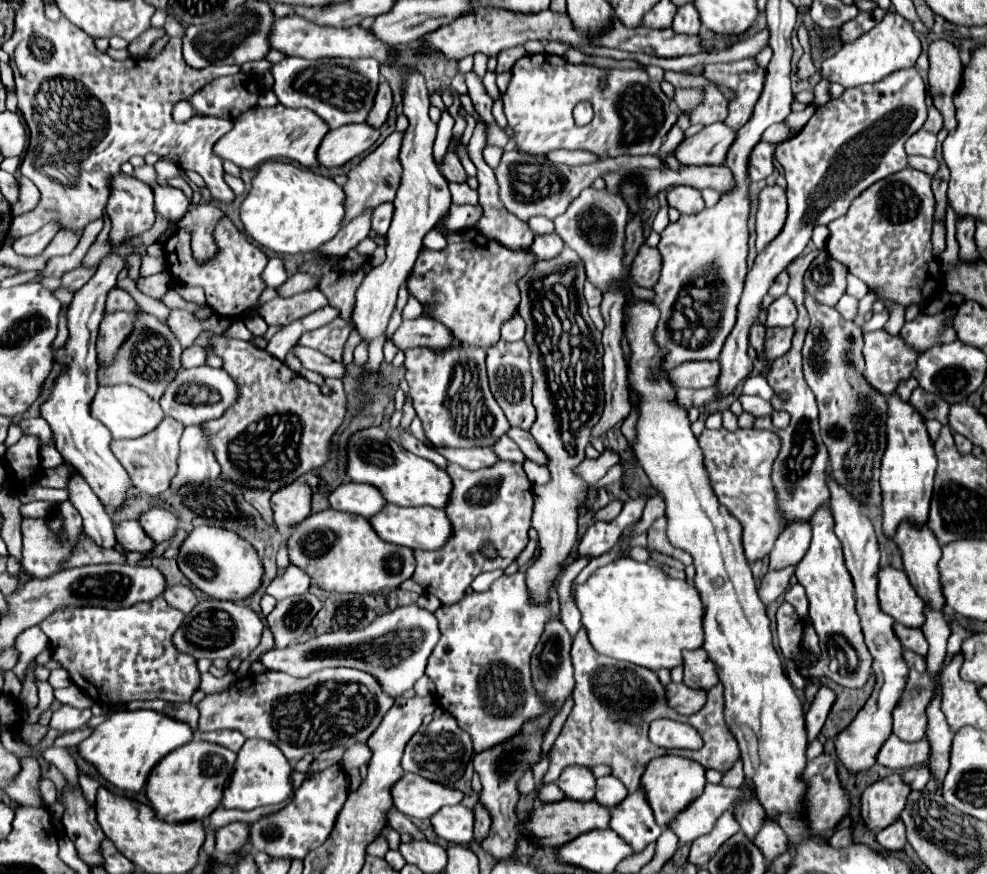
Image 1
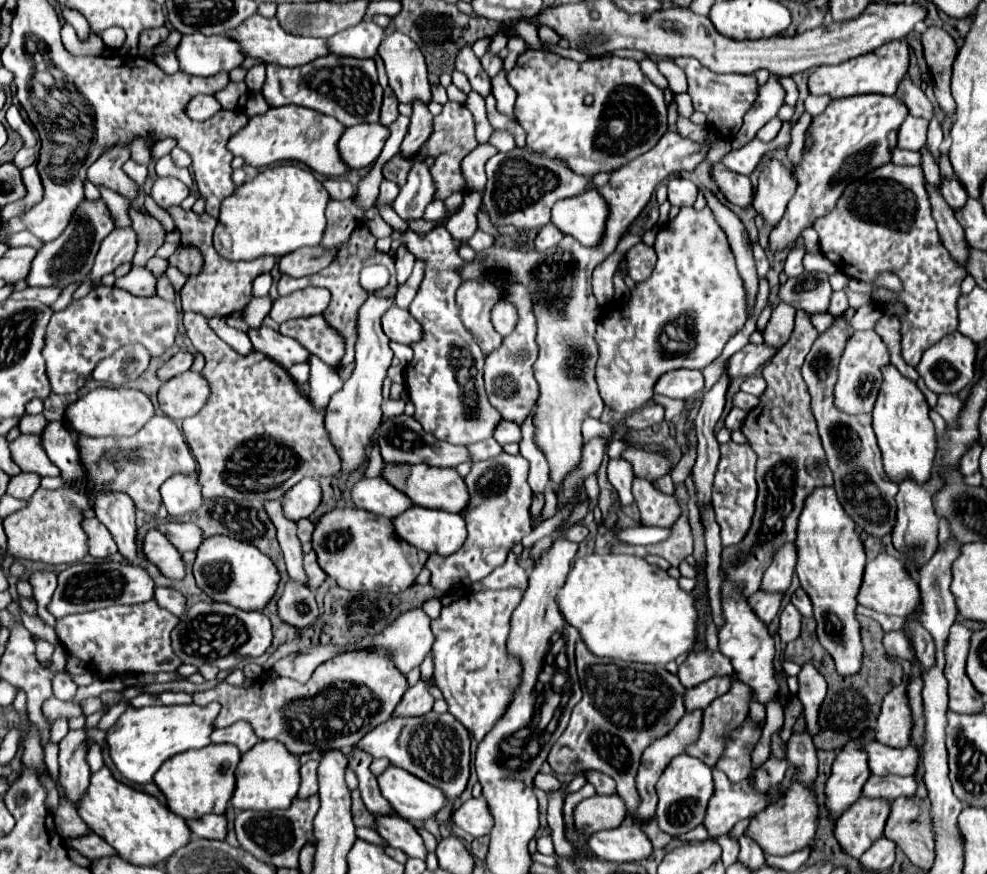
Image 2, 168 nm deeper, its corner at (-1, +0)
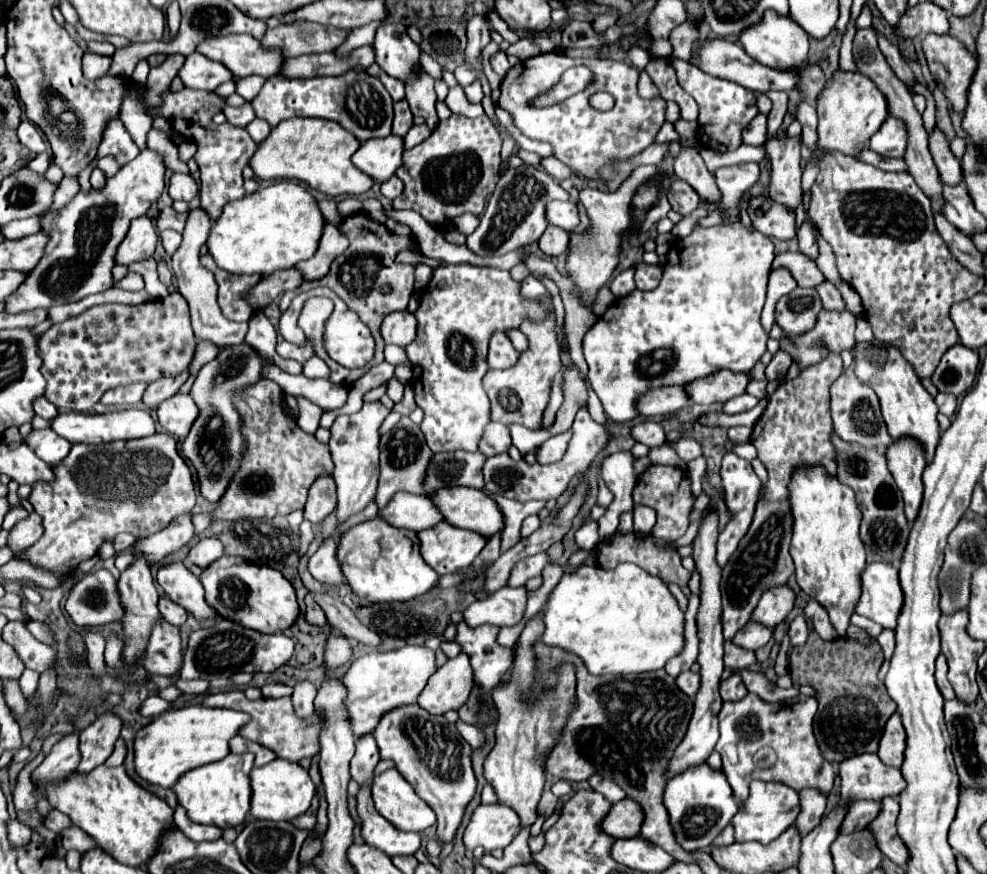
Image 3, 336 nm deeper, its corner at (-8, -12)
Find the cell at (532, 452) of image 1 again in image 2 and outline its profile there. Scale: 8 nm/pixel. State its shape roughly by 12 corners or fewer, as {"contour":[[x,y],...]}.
{"contour":[[501,420],[493,438],[499,444],[521,442],[521,428]]}

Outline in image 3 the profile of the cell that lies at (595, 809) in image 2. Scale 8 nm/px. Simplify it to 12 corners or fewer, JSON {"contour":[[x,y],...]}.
{"contour":[[632,798],[612,804],[602,830],[612,838],[638,836],[642,806]]}

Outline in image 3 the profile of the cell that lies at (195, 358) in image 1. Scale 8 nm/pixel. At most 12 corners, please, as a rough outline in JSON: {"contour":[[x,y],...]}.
{"contour":[[188,372],[160,378],[144,390],[142,402],[156,408],[174,396]]}

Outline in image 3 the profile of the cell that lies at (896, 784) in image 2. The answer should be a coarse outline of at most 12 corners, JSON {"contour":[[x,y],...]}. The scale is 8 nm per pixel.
{"contour":[[880,800],[852,802],[838,834],[864,830]]}

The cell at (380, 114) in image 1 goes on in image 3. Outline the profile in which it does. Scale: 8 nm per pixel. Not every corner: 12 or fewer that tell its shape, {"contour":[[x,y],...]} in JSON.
{"contour":[[406,100],[394,102],[392,134],[404,136],[414,116]]}

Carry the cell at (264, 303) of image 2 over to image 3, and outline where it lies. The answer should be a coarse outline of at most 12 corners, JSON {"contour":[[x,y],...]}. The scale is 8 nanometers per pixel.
{"contour":[[204,208],[188,212],[172,256],[198,340],[242,344],[248,324],[224,318],[216,280],[200,264],[212,228]]}

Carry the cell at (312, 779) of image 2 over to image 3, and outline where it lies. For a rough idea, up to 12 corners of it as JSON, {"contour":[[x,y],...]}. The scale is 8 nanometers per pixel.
{"contour":[[318,798],[306,814],[290,820],[292,826],[312,830],[316,826]]}

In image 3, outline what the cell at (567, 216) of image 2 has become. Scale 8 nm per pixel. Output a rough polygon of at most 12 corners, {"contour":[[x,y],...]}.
{"contour":[[574,202],[548,204],[550,224],[570,232],[580,222]]}

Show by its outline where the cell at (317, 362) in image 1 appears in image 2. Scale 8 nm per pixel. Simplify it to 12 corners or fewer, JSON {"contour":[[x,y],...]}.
{"contour":[[261,326],[249,330],[255,350],[283,368],[307,362],[297,340]]}

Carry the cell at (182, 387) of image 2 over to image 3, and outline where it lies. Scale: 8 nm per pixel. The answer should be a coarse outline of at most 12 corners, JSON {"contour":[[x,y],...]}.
{"contour":[[174,394],[158,406],[160,426],[184,438],[198,416],[190,394]]}

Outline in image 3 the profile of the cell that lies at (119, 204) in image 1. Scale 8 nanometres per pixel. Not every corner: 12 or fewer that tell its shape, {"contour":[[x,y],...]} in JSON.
{"contour":[[120,120],[104,128],[98,158],[120,164],[140,152]]}

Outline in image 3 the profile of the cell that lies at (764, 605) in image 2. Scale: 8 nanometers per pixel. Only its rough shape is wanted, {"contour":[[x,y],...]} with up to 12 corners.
{"contour":[[748,622],[732,642],[758,650],[772,638],[772,628]]}

